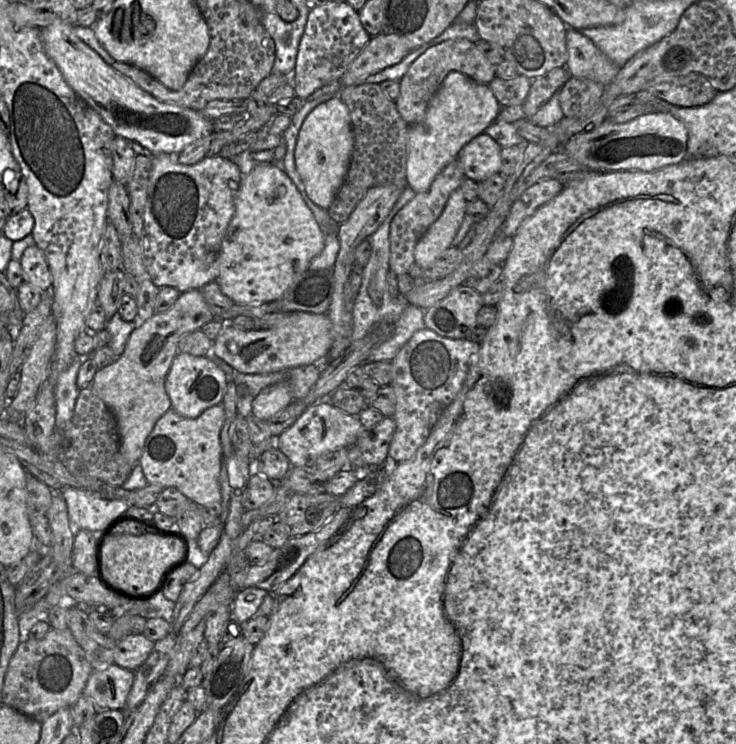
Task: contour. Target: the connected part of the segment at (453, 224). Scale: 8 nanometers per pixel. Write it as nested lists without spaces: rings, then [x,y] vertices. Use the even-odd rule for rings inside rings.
[[[459,187],[449,196],[439,218],[417,242],[414,250],[415,263],[422,269],[431,267],[436,259],[452,246],[465,216],[466,204]]]

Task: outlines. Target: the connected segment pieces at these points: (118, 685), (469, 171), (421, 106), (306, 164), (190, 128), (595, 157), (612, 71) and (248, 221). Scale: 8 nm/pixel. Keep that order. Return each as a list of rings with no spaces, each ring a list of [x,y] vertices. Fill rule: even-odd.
[[[117,664],[105,670],[93,671],[87,680],[83,695],[90,698],[100,710],[124,710],[135,680],[135,672]]]
[[[485,132],[474,137],[460,150],[457,157],[465,177],[479,183],[500,173],[501,149]]]
[[[456,39],[434,45],[410,65],[400,80],[399,95],[394,100],[397,110],[409,126],[420,123],[425,117],[430,100],[450,72],[460,72],[475,82],[488,85],[496,77],[495,68],[496,65],[470,40]]]
[[[340,97],[321,103],[304,120],[295,148],[295,166],[308,197],[327,210],[347,175],[354,149],[349,110]]]
[[[56,21],[41,28],[46,53],[59,67],[69,86],[101,116],[115,135],[138,143],[152,157],[162,153],[179,154],[214,132],[214,119],[194,109],[164,103],[114,70],[77,36],[76,26]]]
[[[667,112],[648,113],[622,124],[607,119],[591,131],[573,135],[562,151],[591,171],[651,172],[678,164],[688,157],[688,129]]]
[[[567,29],[568,61],[571,77],[590,79],[607,87],[621,67],[614,64],[581,30]]]
[[[258,163],[248,174],[242,175],[239,189],[235,196],[235,212],[221,243],[220,271],[217,282],[221,291],[237,304],[262,304],[275,301],[281,298],[293,282],[309,269],[310,261],[323,250],[324,243],[325,234],[316,221],[312,211],[303,200],[299,190],[286,172],[274,163]]]

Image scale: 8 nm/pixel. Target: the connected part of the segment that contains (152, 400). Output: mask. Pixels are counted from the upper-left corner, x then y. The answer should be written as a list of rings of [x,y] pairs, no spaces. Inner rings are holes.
[[[200,289],[185,291],[168,310],[155,312],[148,320],[139,321],[123,353],[113,363],[96,372],[93,386],[115,416],[120,452],[132,467],[139,464],[145,441],[158,419],[172,408],[165,389],[165,379],[179,352],[180,339],[214,319]]]

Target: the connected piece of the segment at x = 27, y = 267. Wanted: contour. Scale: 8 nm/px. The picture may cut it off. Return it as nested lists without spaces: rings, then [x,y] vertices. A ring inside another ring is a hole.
[[[36,244],[25,249],[20,264],[25,282],[43,291],[51,289],[52,272],[44,252]]]

